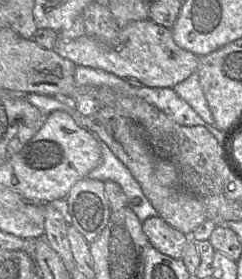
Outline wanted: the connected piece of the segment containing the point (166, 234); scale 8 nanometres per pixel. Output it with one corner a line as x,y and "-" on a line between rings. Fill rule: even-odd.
160,216
142,222
142,231
152,247
164,255
181,259
190,235
185,235
166,223

